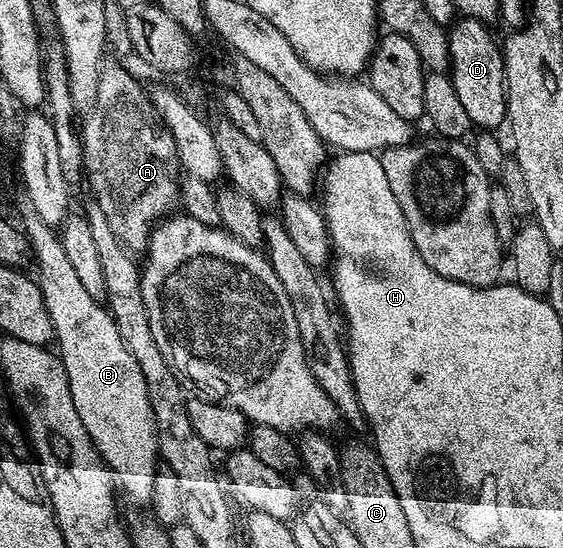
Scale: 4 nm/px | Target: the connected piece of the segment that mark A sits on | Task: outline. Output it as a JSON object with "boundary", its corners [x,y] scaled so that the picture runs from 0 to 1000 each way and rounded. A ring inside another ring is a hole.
{"boundary":[[[192,117],[178,137],[172,151],[172,173],[167,188],[163,188],[155,214],[144,221],[144,252],[147,261],[147,310],[151,314],[153,332],[162,334],[162,349],[169,356],[165,359],[167,372],[179,378],[179,385],[187,385],[187,400],[194,400],[194,414],[201,414],[201,429],[208,429],[208,436],[229,458],[259,456],[261,442],[268,438],[268,420],[275,416],[284,400],[295,398],[306,387],[309,374],[320,372],[320,325],[321,303],[314,283],[314,268],[307,261],[307,250],[284,223],[282,210],[275,203],[275,190],[270,188],[263,164],[252,162],[222,128],[211,119]]]}

